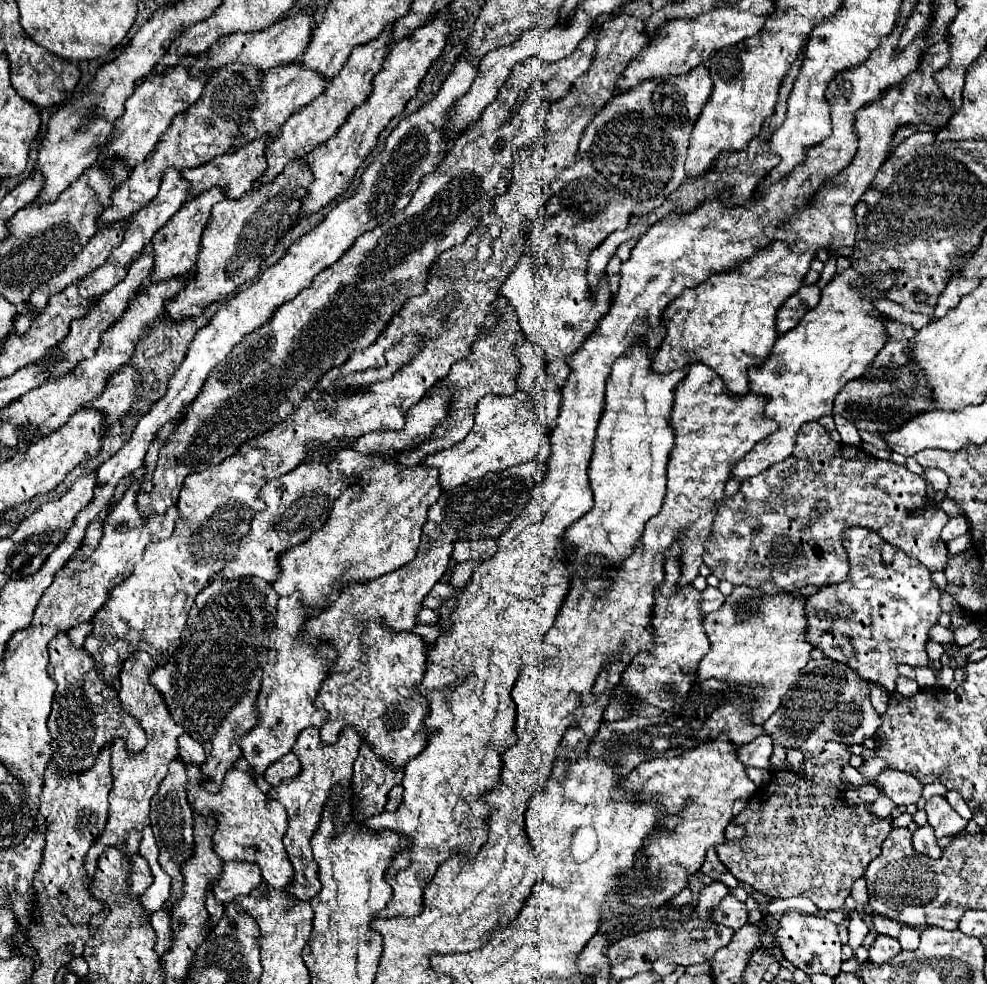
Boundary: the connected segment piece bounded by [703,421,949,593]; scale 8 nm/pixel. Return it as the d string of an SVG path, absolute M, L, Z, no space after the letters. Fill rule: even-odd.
M811 421L799 429L795 449L785 461L745 479L733 497L721 501L705 543L703 563L717 579L727 579L731 585L761 587L765 593L791 593L805 585L833 585L849 577L849 561L841 545L841 533L845 527L859 525L873 529L883 541L903 549L905 555L921 561L929 571L943 571L947 565L947 547L941 541L941 529L947 519L949 517L929 501L923 477L907 471L905 465L877 459L861 447L835 443L817 421ZM917 509L923 511L923 515L915 515Z

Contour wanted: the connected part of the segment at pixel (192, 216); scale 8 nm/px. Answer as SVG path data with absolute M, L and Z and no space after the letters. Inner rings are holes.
M211 187L209 191L205 191L203 195L185 201L183 209L179 209L167 223L163 229L159 229L151 241L153 247L153 255L155 255L155 267L151 277L147 277L143 281L143 285L139 287L139 291L143 291L143 287L149 287L151 283L159 283L159 279L171 279L171 275L187 275L193 265L195 259L199 255L199 245L201 245L201 231L207 227L209 217L211 217L211 207L219 201L223 201L223 191L217 187Z

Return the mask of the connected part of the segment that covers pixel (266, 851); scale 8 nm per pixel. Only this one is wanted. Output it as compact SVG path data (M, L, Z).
M189 763L187 765L187 803L197 811L199 815L213 815L217 825L215 833L211 837L211 849L223 859L223 861L249 861L257 863L261 869L261 875L267 885L275 889L283 889L287 883L291 883L293 867L289 863L289 857L283 847L283 835L287 829L287 813L285 807L277 801L269 801L265 793L255 785L255 781L239 769L229 769L223 783L219 785L217 793L209 793L203 783L205 775L199 765Z

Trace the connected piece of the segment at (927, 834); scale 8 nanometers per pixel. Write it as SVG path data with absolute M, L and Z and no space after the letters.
M923 825L913 833L913 849L931 857L931 859L939 859L941 857L941 847L937 845L937 839L933 835L931 825Z

